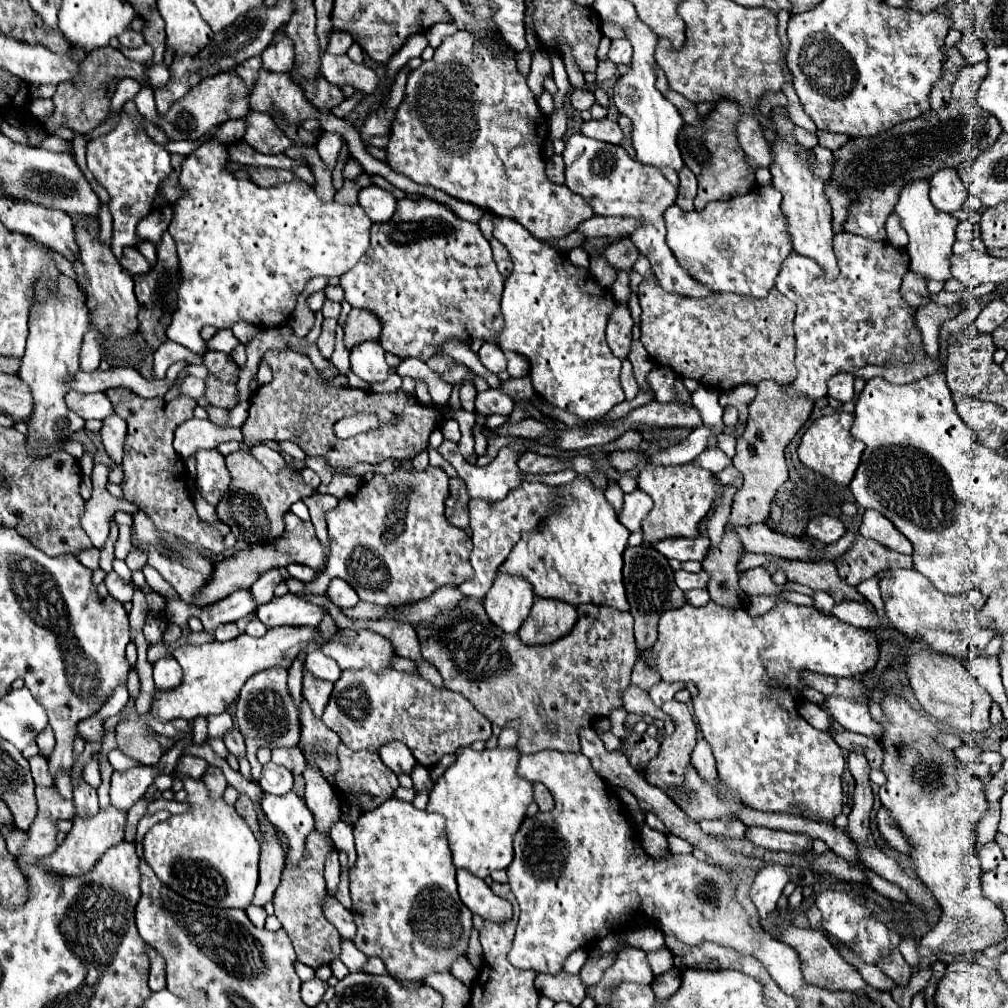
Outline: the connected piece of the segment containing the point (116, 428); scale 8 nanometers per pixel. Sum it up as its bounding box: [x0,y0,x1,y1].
[101,415,127,463]

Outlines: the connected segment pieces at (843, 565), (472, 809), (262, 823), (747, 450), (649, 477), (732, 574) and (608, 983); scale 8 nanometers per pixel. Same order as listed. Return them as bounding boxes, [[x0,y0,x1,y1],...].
[[835,535,913,585],[425,747,533,879],[253,815,285,907],[729,381,813,525],[639,463,717,545],[703,531,745,607],[587,949,653,1005]]

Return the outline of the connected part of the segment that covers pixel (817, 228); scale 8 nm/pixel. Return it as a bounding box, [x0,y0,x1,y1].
[771,113,839,279]

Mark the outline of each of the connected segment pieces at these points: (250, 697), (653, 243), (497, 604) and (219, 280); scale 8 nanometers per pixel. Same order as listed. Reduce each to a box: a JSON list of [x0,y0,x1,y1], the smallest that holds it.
[[235,669,301,781],[565,133,711,299],[483,575,533,633],[167,139,371,355]]

